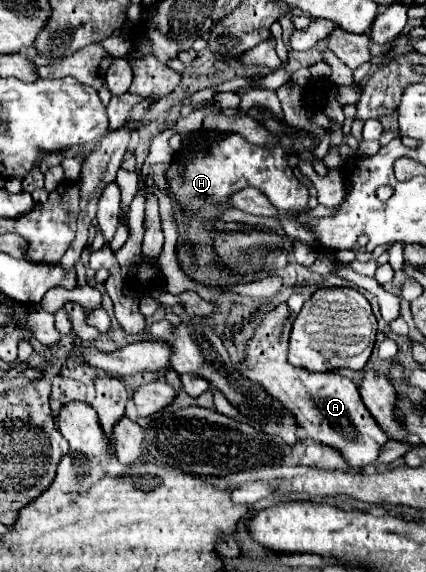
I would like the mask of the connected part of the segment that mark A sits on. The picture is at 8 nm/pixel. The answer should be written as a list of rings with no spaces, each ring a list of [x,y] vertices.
[[[286,304],[274,308],[266,320],[256,328],[254,338],[248,342],[248,352],[242,362],[242,374],[260,384],[270,396],[280,400],[298,420],[304,436],[338,450],[350,468],[366,468],[380,456],[380,448],[388,442],[388,436],[380,430],[368,408],[364,406],[358,386],[338,372],[308,372],[288,362],[288,334]]]

